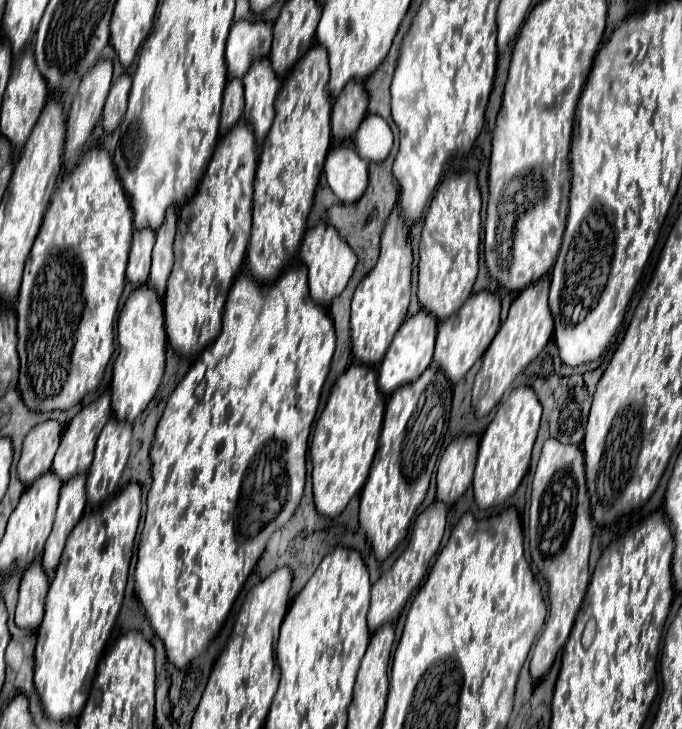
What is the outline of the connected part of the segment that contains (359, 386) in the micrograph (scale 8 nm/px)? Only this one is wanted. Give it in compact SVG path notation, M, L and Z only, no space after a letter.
M366 364L348 366L330 390L330 398L316 422L310 446L313 499L322 516L338 516L350 498L362 490L378 446L382 416L384 396L376 386L376 370Z

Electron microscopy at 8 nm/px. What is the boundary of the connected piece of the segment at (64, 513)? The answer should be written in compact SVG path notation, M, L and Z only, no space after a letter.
M78 474L62 484L54 528L44 546L44 570L50 578L58 566L60 550L64 550L64 542L68 534L72 532L72 528L76 526L76 522L84 512L84 506L86 506L84 486L86 486L86 474Z

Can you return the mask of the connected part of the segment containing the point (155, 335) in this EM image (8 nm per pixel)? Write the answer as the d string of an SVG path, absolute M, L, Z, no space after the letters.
M150 284L138 286L126 300L118 316L118 358L114 360L112 374L112 410L118 420L134 422L148 402L154 398L162 374L166 354L166 332L164 332L164 308Z

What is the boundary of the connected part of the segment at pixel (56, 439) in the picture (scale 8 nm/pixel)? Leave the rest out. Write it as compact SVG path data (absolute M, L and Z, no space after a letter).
M46 420L42 424L36 424L24 438L22 456L18 462L18 478L26 486L50 470L52 458L60 444L60 434L62 426L58 420Z

